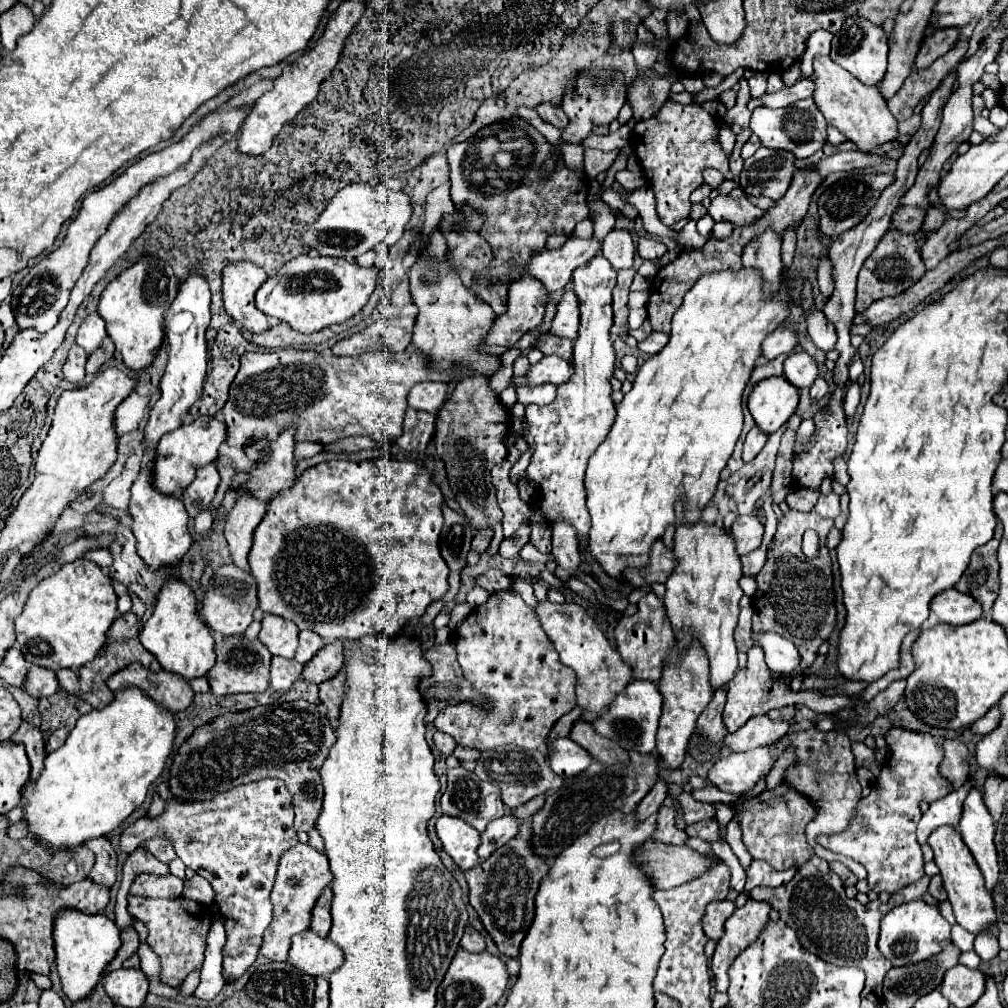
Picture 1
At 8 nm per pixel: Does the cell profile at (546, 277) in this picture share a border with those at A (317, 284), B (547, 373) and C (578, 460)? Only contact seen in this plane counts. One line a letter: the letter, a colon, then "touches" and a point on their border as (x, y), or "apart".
A: apart
B: apart
C: touches (581, 265)

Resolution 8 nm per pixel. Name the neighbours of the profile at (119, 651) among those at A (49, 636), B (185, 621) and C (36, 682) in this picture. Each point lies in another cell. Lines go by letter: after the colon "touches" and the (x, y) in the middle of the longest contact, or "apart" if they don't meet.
A: touches (96, 654)
B: touches (142, 644)
C: touches (57, 680)

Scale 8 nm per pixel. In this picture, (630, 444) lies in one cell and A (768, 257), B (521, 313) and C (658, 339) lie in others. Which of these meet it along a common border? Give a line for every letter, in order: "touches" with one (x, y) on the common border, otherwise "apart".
A: touches (760, 282)
B: apart
C: touches (663, 347)

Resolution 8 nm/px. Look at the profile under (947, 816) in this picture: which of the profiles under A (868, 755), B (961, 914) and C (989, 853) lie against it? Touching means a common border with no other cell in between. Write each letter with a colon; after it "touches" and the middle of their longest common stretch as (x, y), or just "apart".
A: apart
B: touches (939, 827)
C: touches (963, 805)

